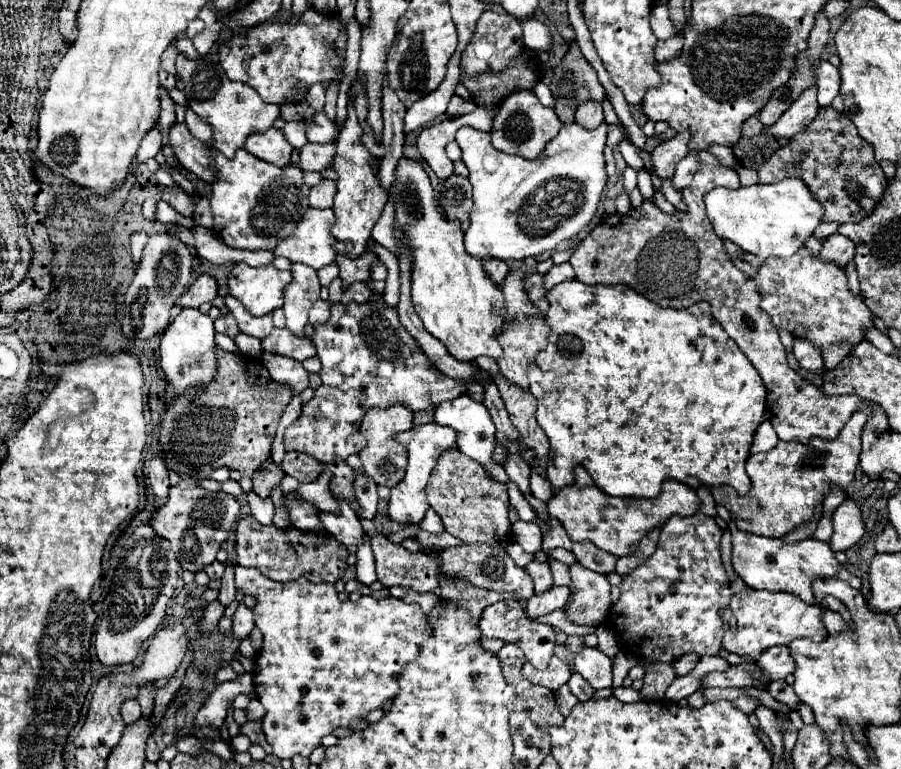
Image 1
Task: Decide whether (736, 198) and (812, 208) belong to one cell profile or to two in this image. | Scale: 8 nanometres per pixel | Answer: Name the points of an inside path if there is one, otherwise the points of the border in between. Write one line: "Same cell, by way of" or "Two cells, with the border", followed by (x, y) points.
Same cell, by way of (774, 210)

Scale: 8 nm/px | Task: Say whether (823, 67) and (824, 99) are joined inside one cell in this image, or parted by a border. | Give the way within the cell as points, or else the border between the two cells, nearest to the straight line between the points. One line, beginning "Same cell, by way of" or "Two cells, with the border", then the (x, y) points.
Same cell, by way of (823, 81), (833, 89)

